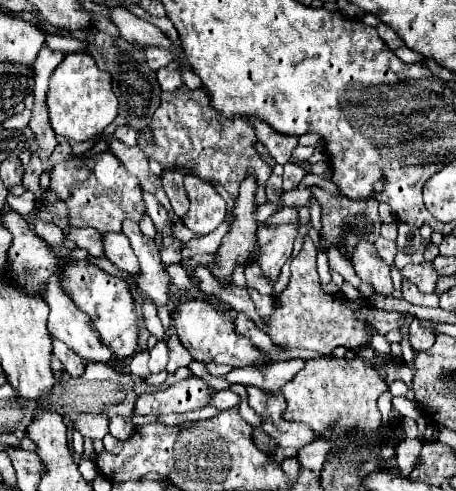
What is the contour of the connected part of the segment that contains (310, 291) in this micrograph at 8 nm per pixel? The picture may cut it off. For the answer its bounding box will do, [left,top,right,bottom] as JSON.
[267,235,369,355]

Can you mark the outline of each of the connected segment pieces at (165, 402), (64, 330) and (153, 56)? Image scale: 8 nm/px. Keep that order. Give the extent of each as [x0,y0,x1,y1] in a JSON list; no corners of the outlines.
[[135,377,211,415],[43,277,113,363],[143,47,173,71]]

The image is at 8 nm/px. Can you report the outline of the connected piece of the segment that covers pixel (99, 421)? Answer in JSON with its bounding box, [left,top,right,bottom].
[73,415,109,439]

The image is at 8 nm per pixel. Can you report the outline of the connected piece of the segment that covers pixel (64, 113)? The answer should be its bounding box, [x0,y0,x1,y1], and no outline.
[47,53,117,141]

